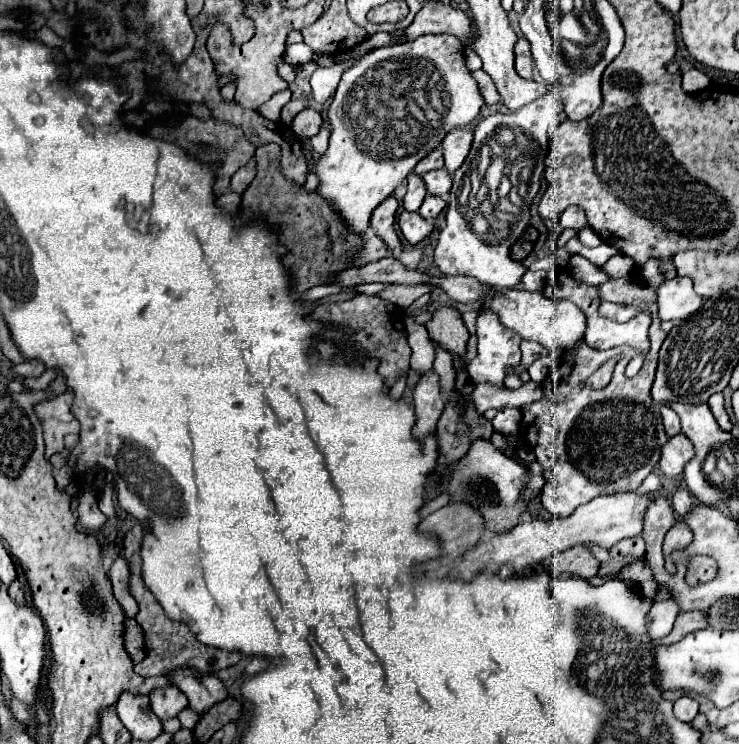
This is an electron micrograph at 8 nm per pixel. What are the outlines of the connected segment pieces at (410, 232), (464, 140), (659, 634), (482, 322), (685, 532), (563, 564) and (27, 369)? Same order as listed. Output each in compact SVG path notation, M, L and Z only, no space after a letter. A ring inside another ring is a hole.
M404 210L404 212L400 214L398 224L400 224L400 230L402 230L404 238L406 238L412 246L416 246L416 244L420 244L422 240L426 240L426 238L430 236L430 232L434 230L432 222L424 220L418 212L406 212L406 210Z
M458 128L458 130L452 130L444 140L442 140L442 152L444 152L444 160L446 160L446 170L450 174L454 174L462 162L466 160L468 152L470 152L470 146L472 146L472 130L466 130L466 128Z
M674 598L654 602L654 606L652 606L650 614L648 614L650 616L650 624L648 624L650 638L660 640L660 638L668 636L678 612L680 612L680 608L678 608L678 602Z
M484 310L478 316L476 322L476 334L478 334L478 354L468 364L468 374L474 384L480 382L492 382L498 386L504 386L504 378L508 372L512 372L512 366L520 364L520 334L514 330L508 330L500 324L500 318L492 310Z
M680 522L674 528L670 528L670 532L666 534L666 538L664 538L664 554L672 554L672 552L688 546L690 542L692 542L692 532L684 522Z
M572 546L560 554L548 558L546 562L542 562L542 566L556 574L574 574L580 578L592 578L598 574L598 560L588 548Z
M40 360L25 361L11 368L14 372L23 378L39 377L44 371L45 366Z

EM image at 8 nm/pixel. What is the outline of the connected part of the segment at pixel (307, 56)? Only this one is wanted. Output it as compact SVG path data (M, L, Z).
M304 42L292 44L292 46L288 46L286 52L284 52L284 60L286 60L288 64L292 64L292 66L302 66L302 64L306 64L306 62L312 62L312 50L310 50Z

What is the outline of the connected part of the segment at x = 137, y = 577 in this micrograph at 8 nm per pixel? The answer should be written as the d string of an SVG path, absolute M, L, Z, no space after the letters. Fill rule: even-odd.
M134 526L126 536L124 536L124 544L120 550L120 556L124 560L128 560L130 566L130 586L128 590L132 592L134 600L138 602L138 614L136 614L136 622L142 626L144 630L144 644L146 644L146 658L134 666L134 672L140 676L162 676L172 668L178 666L190 666L202 674L210 674L210 672L218 672L222 668L230 668L234 664L238 664L238 660L242 658L238 652L228 652L228 650L218 650L218 648L210 648L204 646L200 642L196 642L196 636L192 632L188 632L186 624L174 622L170 620L164 610L160 608L160 604L156 602L156 598L144 588L142 582L142 574L140 574L140 544L142 544L142 528Z

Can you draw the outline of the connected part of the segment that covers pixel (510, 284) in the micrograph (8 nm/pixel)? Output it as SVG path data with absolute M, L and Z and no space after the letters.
M460 168L460 172L452 176L454 186L448 198L446 228L440 232L440 240L434 250L434 262L438 264L438 270L446 276L448 274L450 276L456 276L456 274L472 276L480 284L494 286L496 292L502 292L504 288L512 290L522 282L522 276L526 274L526 266L510 258L510 248L516 240L500 240L500 244L484 244L484 240L480 240L480 236L476 236L476 232L468 228L468 220L464 220L464 216L460 216L460 208L456 208L456 192L460 192L460 176L464 176L464 168Z

